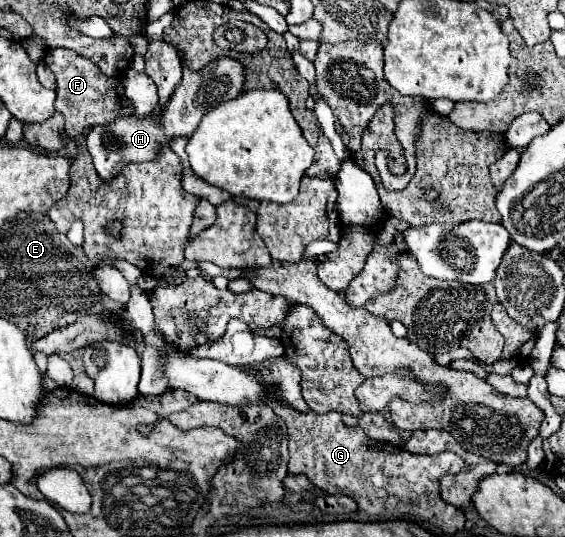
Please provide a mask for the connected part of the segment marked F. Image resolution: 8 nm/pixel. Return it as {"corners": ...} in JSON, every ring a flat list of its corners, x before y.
{"corners":[[49,49,45,55,45,63,51,67,57,79,55,111,63,115,65,131,69,137,81,137,87,129,99,123,105,125,115,121,117,117,135,113,133,103,125,97,125,87,121,79,103,75,93,61,83,59,79,53,69,49]]}

